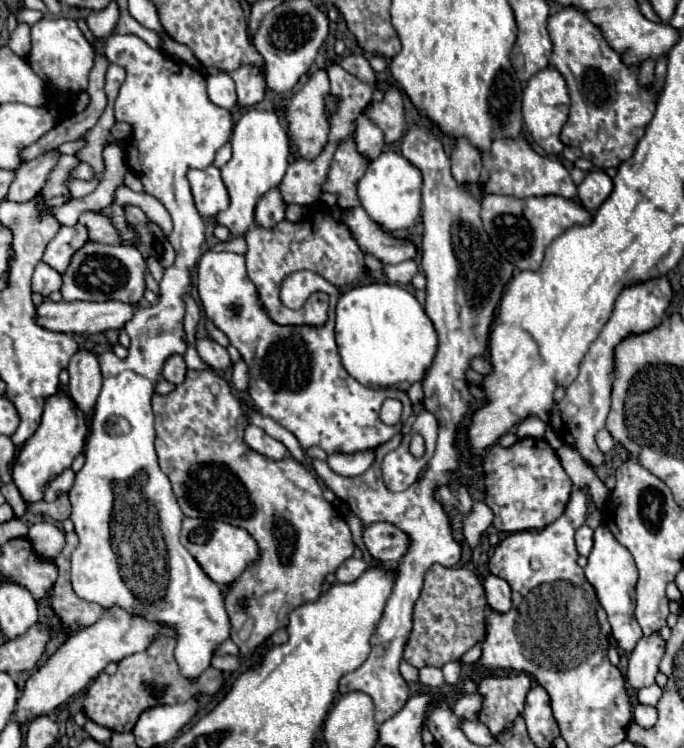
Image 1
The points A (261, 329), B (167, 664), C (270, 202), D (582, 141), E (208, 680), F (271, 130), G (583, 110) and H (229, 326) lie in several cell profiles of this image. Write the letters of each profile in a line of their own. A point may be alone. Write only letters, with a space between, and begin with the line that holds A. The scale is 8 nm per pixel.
A H
B E
C
D G
F

